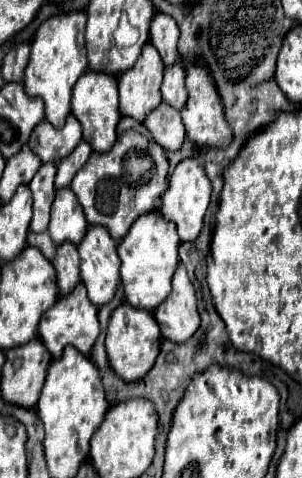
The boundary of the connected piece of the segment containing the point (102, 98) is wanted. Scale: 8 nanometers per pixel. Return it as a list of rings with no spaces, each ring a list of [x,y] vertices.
[[[87,71],[75,83],[73,97],[71,97],[71,113],[79,119],[83,127],[83,139],[93,147],[97,153],[105,153],[115,143],[115,127],[121,119],[119,113],[119,99],[117,99],[117,79],[109,73],[95,73]]]

